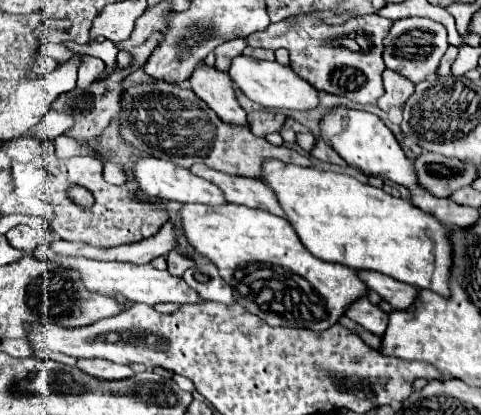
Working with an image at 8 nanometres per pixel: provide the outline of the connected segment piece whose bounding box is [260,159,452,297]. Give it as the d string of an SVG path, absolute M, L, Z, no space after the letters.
M278 159L262 161L260 179L274 191L280 207L286 213L288 223L294 227L302 245L318 259L342 263L350 269L380 271L408 285L430 289L444 297L450 295L448 293L448 269L450 269L452 251L448 243L448 229L440 221L436 221L430 213L424 213L416 205L400 197L394 197L390 193L384 193L382 189L370 187L368 183L360 183L358 179L350 175L320 171L314 167L286 165Z

